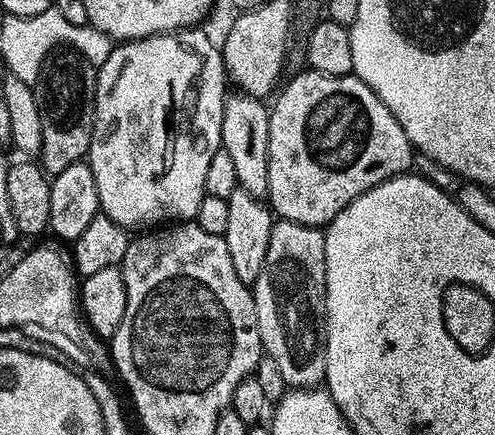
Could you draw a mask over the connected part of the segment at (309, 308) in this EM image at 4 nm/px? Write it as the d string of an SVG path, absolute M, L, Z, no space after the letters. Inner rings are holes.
M278 219L268 241L264 269L252 285L260 341L265 355L277 362L281 376L290 389L318 389L326 378L326 244L319 228Z

